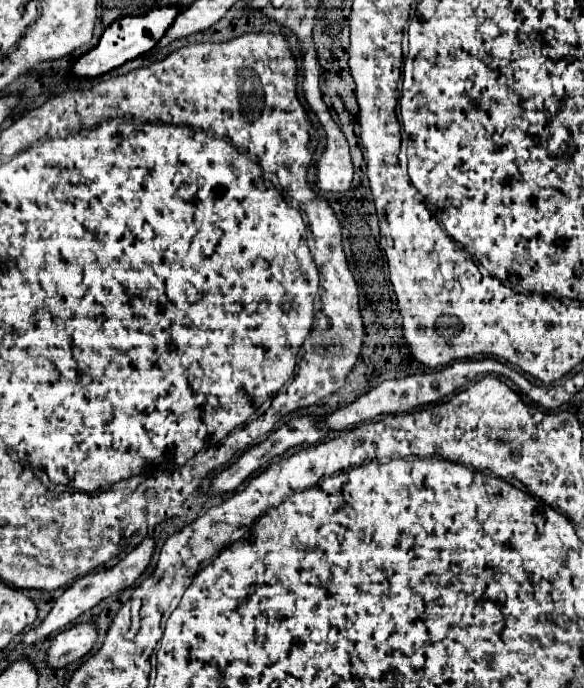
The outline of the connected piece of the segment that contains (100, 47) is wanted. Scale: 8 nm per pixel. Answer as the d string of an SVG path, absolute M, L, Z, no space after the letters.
M163 5L163 7L147 11L145 15L117 19L115 23L111 23L105 29L105 33L101 35L101 39L95 47L73 63L71 73L75 77L97 77L97 75L103 75L103 73L123 65L129 59L135 59L135 57L141 57L141 55L149 53L159 43L159 37L163 37L163 31L167 31L169 25L173 25L173 21L179 13L181 13L179 5Z

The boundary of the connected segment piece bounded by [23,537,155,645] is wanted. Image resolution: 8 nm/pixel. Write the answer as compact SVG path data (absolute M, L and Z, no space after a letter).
M145 537L143 543L141 543L135 551L131 551L125 559L121 559L115 567L103 569L103 571L91 571L91 573L87 573L85 577L79 577L79 579L77 579L71 587L67 587L65 593L55 601L55 605L53 605L53 609L49 611L47 619L45 619L37 629L29 629L29 631L25 633L23 643L33 645L33 643L37 643L37 641L41 641L41 639L49 639L57 629L63 629L63 627L71 625L81 613L93 609L99 601L103 601L103 599L111 597L111 595L115 595L115 593L121 593L121 591L133 587L135 581L143 575L143 571L151 565L153 551L155 551L155 539L153 539L153 537Z

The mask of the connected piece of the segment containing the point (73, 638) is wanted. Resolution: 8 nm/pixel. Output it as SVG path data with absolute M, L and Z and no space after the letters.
M79 623L71 629L59 633L49 651L47 651L47 663L53 669L67 667L73 661L79 661L85 657L93 645L97 643L97 625L95 623Z

